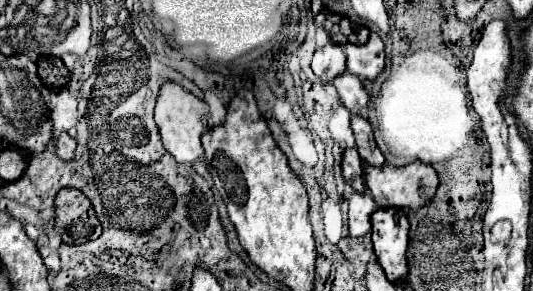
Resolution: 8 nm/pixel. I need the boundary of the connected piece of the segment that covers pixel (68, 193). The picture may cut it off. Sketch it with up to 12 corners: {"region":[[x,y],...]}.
{"region":[[77,188],[55,198],[55,232],[73,238],[69,228],[85,222],[101,234],[91,200]]}

